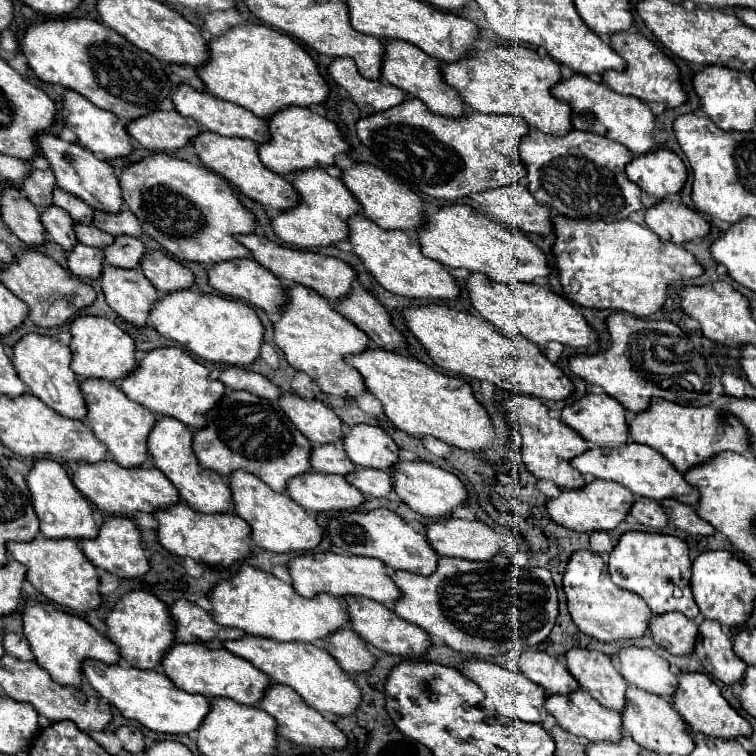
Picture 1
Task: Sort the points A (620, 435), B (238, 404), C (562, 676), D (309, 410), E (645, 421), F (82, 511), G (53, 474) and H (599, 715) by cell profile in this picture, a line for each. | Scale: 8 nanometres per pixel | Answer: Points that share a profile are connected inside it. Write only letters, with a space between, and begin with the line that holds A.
A
B
C
D
E
F G
H

